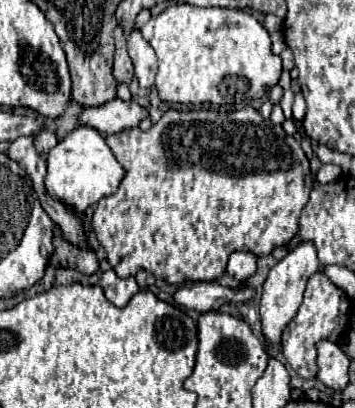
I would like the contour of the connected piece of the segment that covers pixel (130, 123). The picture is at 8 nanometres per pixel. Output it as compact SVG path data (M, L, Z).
M116 97L113 102L105 102L105 106L93 106L93 110L83 110L79 114L79 124L91 126L101 134L115 134L138 126L141 118L148 116L144 107Z

